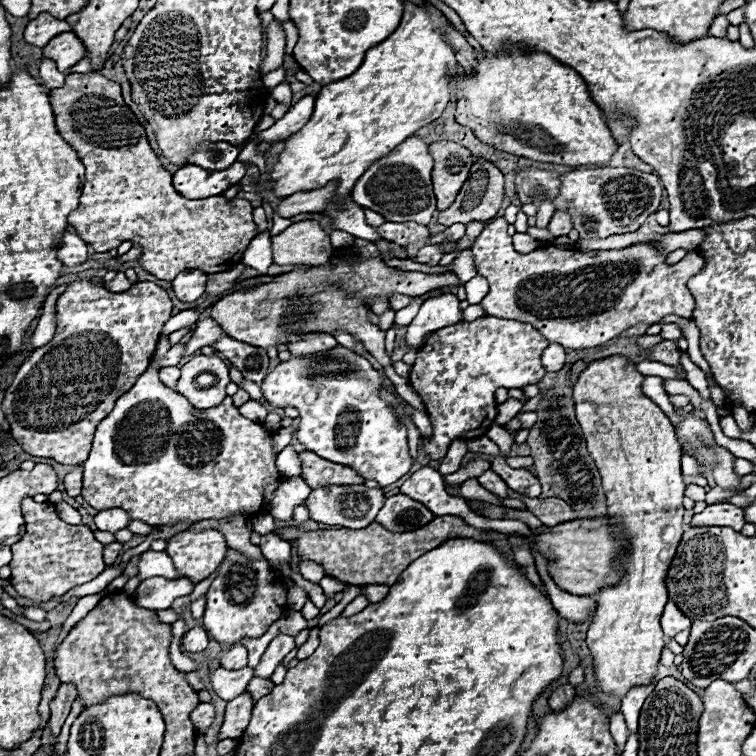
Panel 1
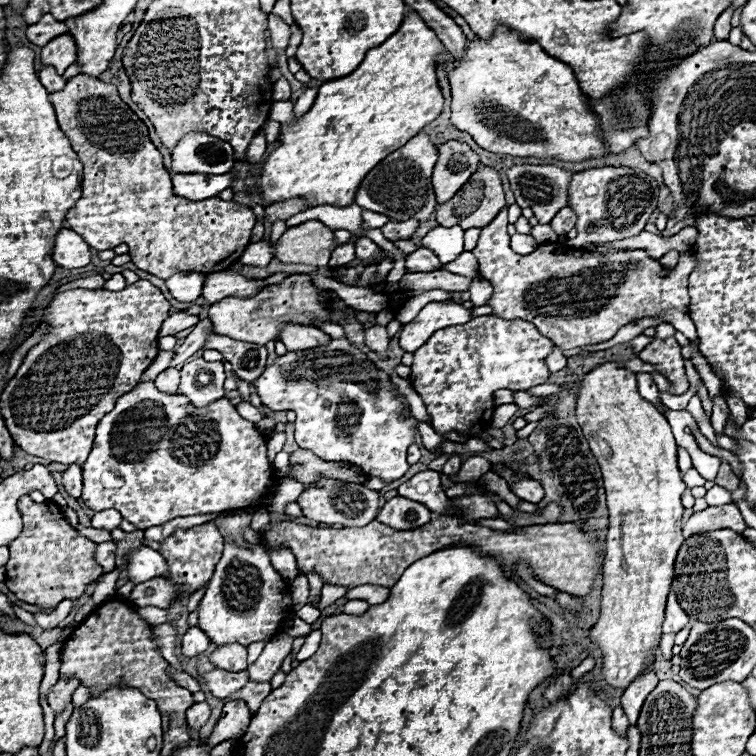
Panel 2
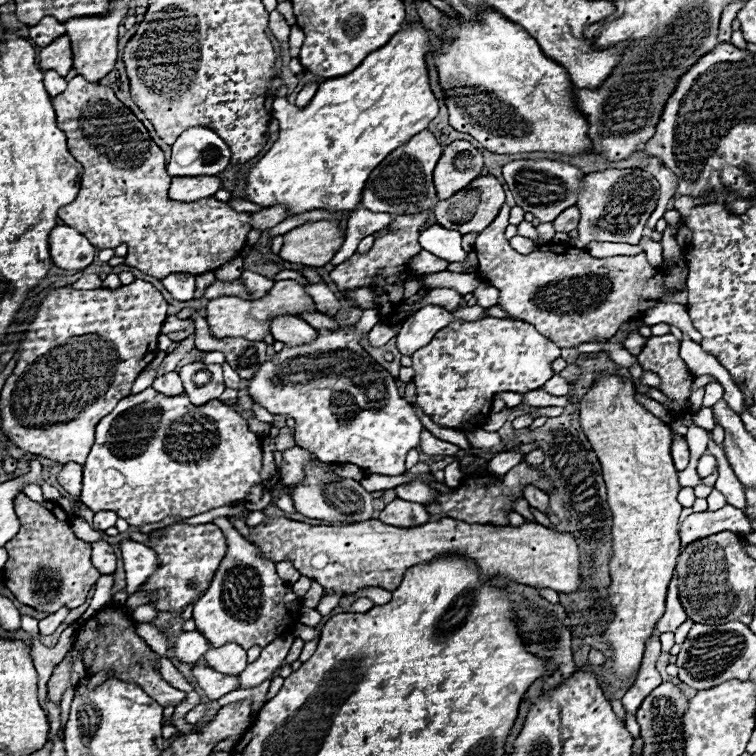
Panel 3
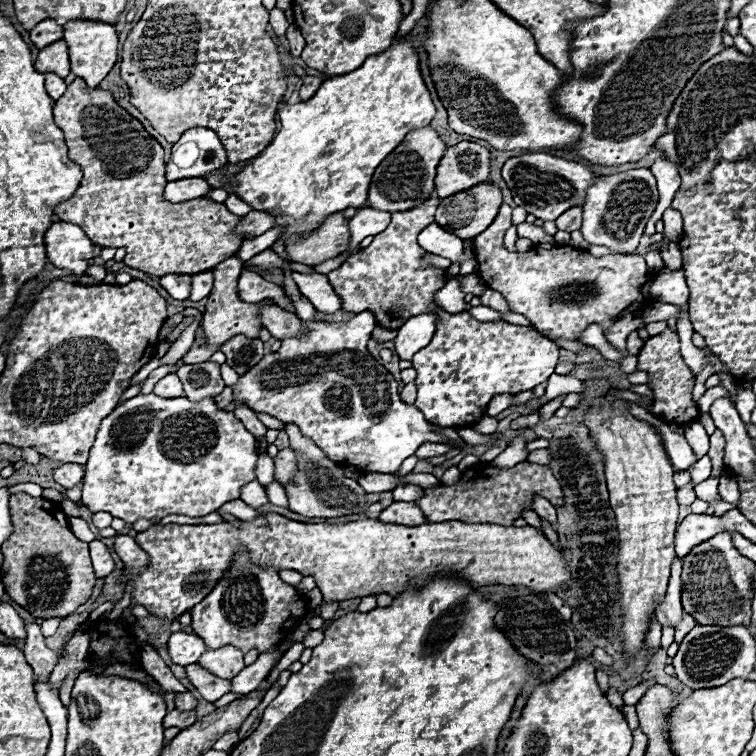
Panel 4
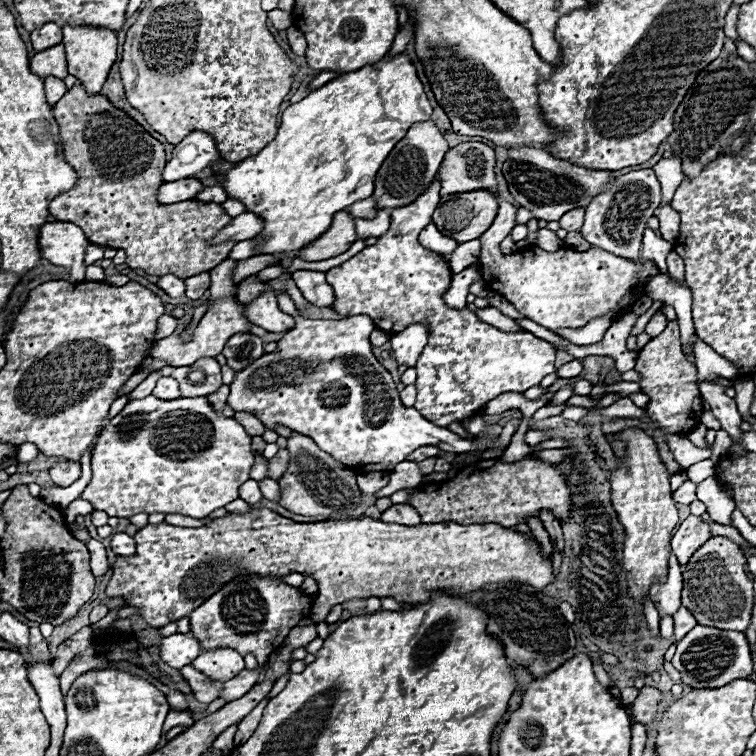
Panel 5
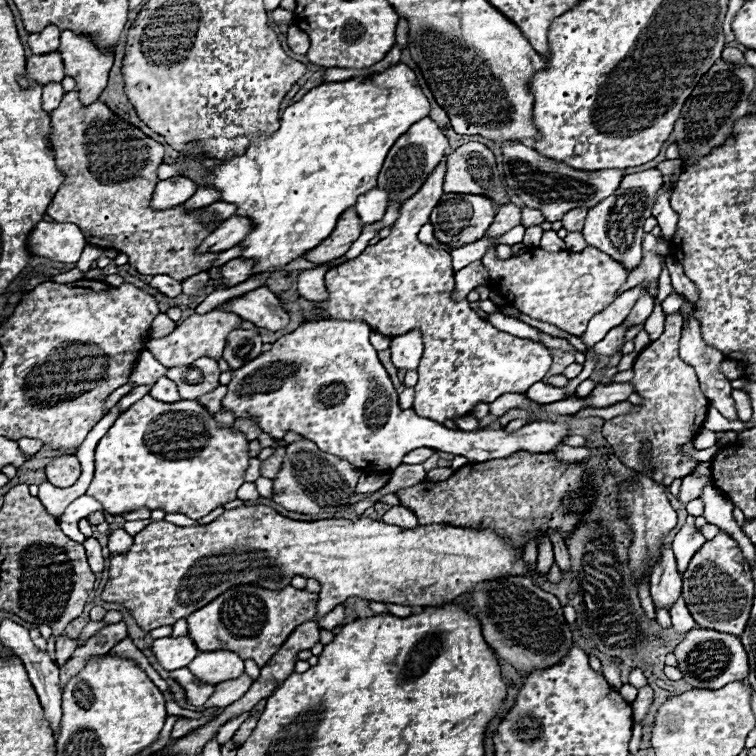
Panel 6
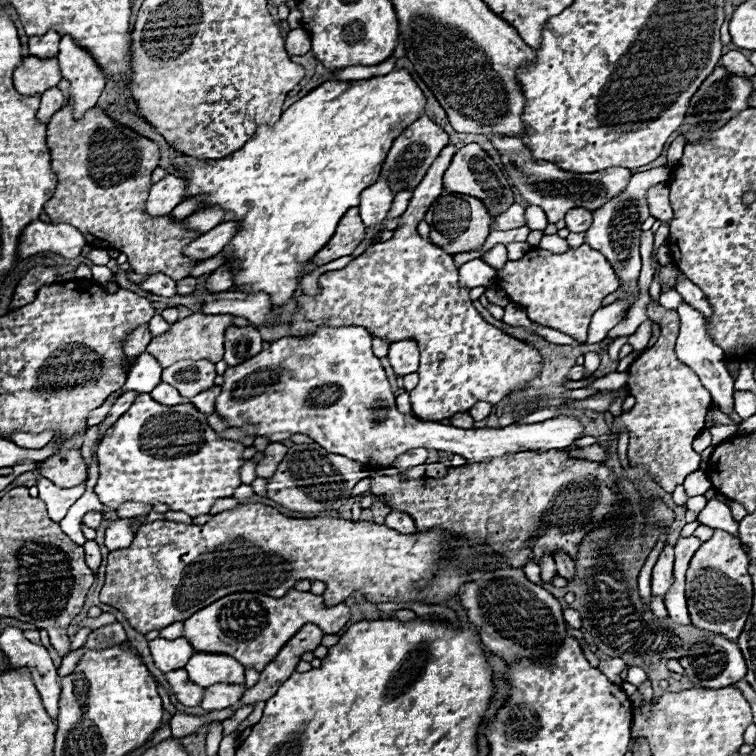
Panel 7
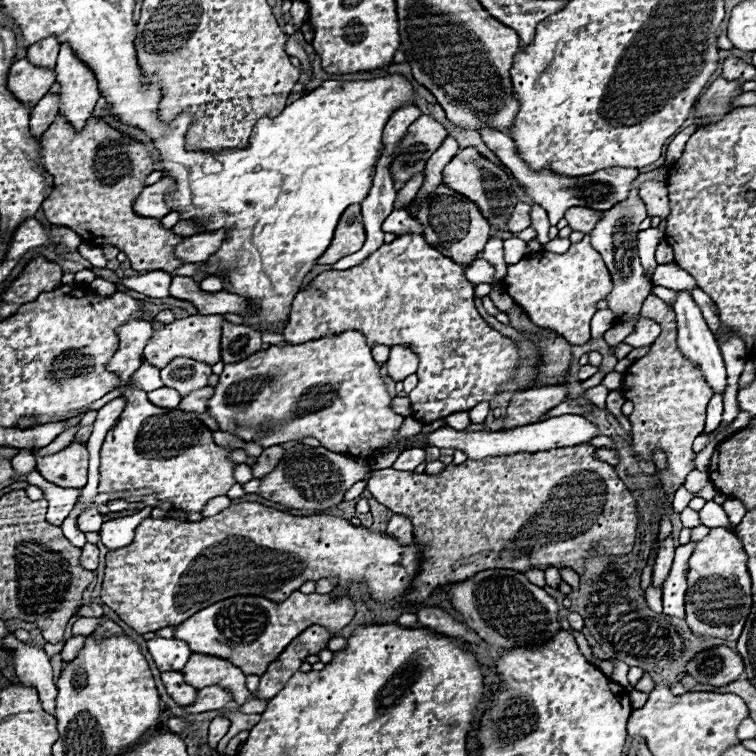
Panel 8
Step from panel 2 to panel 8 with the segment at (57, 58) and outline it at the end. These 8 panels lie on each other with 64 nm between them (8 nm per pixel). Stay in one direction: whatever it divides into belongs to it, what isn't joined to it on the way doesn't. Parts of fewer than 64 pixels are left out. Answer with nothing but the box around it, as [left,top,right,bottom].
[8,58,56,104]

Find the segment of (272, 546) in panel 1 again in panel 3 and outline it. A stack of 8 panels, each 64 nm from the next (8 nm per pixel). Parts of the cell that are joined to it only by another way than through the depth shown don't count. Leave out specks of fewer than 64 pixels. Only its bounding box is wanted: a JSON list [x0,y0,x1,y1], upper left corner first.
[276,562,300,584]

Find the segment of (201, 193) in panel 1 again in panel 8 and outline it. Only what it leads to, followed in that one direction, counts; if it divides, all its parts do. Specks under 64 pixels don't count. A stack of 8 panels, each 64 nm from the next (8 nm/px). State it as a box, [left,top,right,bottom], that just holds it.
[134,178,170,218]

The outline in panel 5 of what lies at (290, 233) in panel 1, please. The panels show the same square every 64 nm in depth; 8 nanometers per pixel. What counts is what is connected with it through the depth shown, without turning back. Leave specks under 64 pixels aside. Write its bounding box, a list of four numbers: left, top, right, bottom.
[298,210,356,262]

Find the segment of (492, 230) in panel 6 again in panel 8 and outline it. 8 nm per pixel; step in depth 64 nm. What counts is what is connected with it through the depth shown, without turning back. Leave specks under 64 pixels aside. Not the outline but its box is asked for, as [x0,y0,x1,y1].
[510,202,532,234]

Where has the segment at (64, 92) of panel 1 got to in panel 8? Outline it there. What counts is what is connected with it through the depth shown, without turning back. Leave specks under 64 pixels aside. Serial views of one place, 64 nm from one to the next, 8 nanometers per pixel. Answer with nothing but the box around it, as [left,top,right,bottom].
[40,116,182,274]

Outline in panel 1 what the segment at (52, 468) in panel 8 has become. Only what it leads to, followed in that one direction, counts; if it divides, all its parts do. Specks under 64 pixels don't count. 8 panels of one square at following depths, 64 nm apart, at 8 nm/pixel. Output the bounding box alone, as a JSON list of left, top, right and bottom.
[64,468,82,496]

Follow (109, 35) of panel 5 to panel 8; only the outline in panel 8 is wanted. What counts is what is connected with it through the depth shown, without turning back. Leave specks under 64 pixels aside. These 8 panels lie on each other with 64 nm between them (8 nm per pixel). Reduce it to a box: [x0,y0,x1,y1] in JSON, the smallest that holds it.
[54,44,100,132]

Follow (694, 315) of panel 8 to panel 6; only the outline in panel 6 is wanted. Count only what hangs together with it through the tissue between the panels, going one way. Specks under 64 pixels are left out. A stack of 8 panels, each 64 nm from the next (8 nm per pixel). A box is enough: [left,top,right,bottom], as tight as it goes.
[678,312,736,420]

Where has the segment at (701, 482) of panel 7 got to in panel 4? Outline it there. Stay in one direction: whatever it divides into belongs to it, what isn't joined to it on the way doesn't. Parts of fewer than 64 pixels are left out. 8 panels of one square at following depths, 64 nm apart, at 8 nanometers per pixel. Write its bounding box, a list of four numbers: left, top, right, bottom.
[676,484,696,506]

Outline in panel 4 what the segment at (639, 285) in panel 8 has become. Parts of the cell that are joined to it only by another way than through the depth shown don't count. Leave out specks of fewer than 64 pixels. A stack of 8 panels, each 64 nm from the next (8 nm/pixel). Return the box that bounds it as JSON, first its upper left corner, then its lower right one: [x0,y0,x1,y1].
[582,168,658,254]

